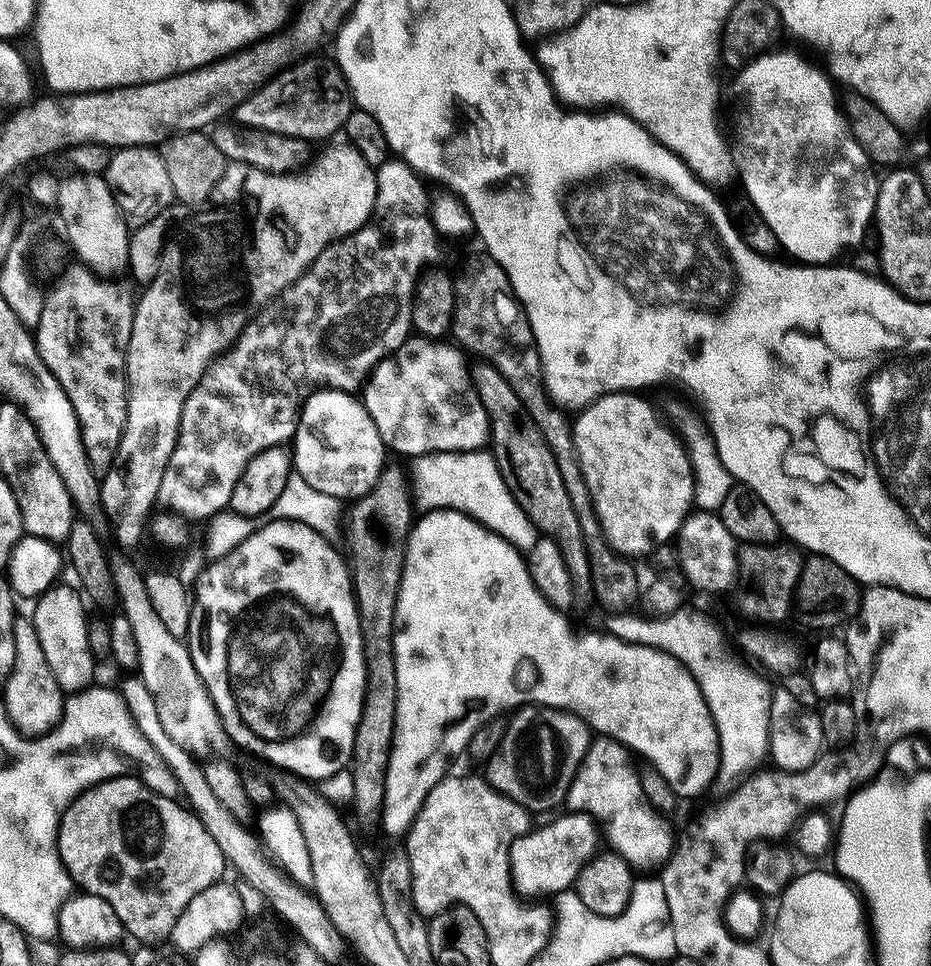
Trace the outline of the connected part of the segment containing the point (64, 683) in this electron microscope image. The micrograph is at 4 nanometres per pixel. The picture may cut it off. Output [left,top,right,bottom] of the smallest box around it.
[30,583,96,694]

